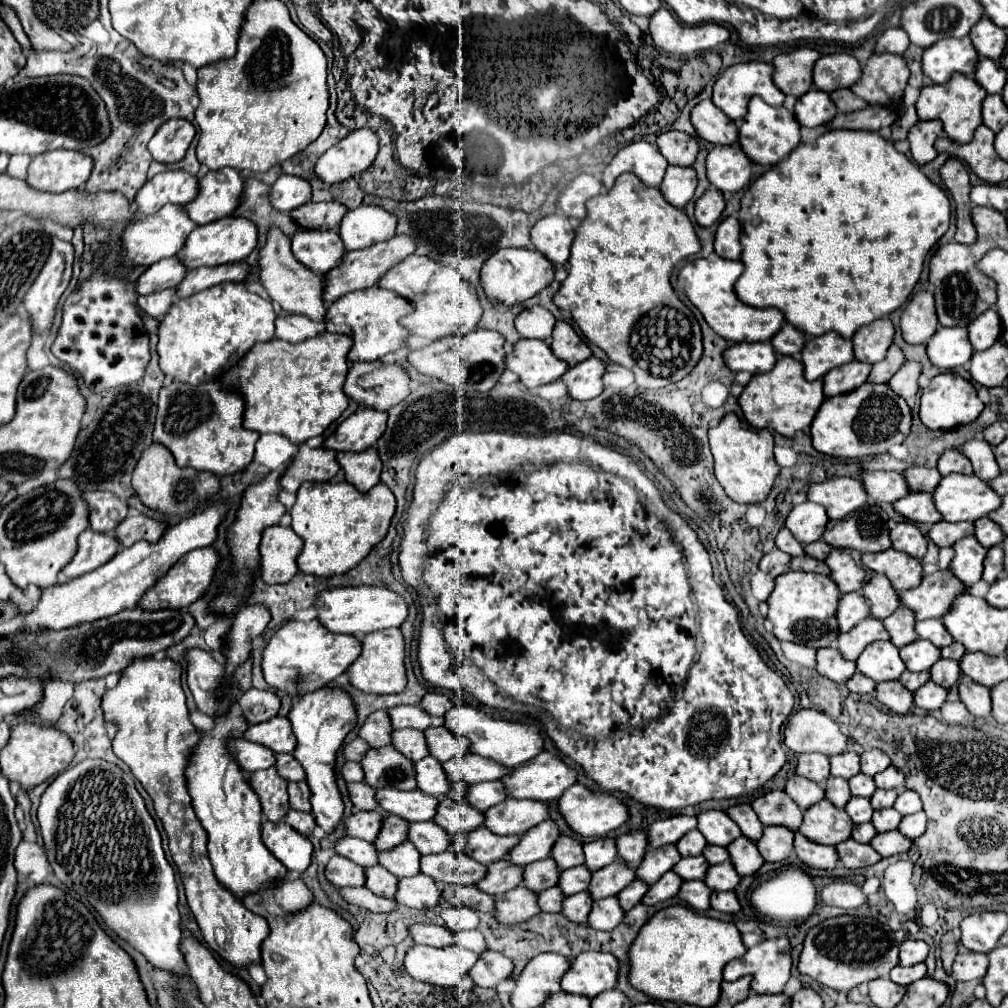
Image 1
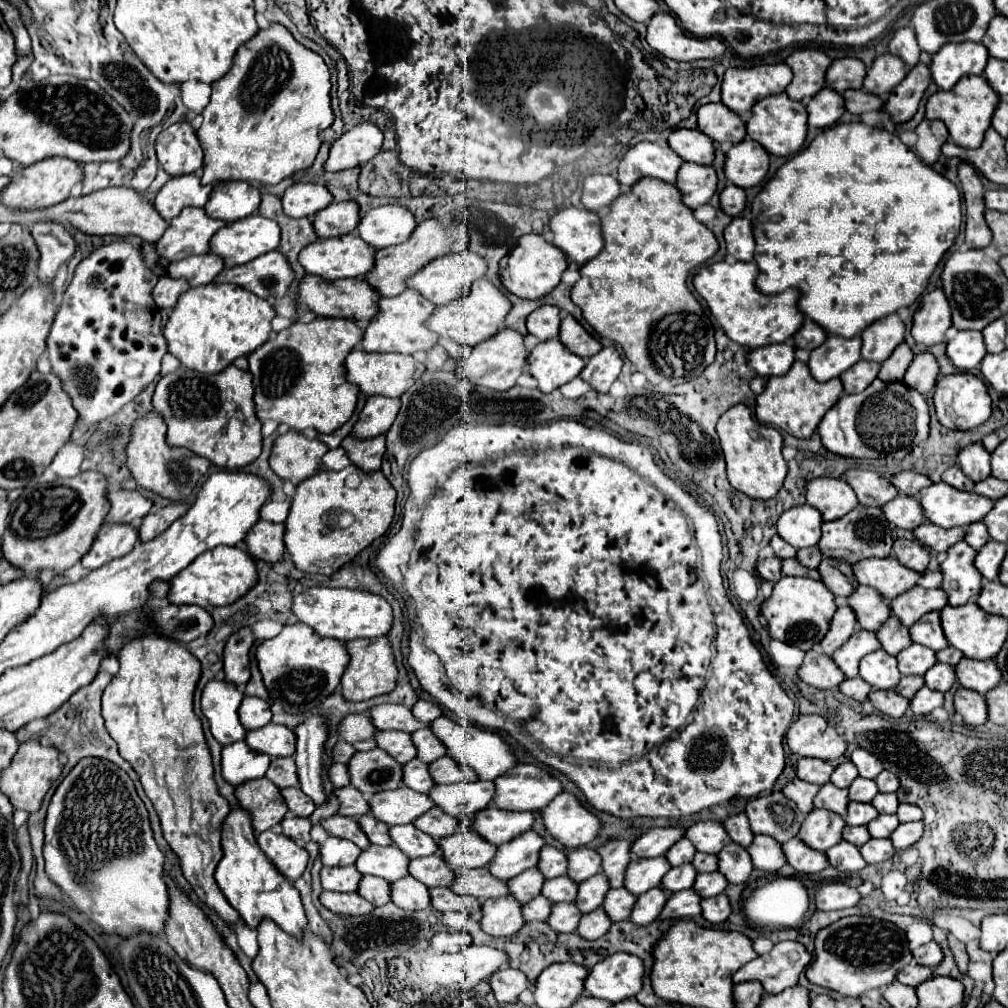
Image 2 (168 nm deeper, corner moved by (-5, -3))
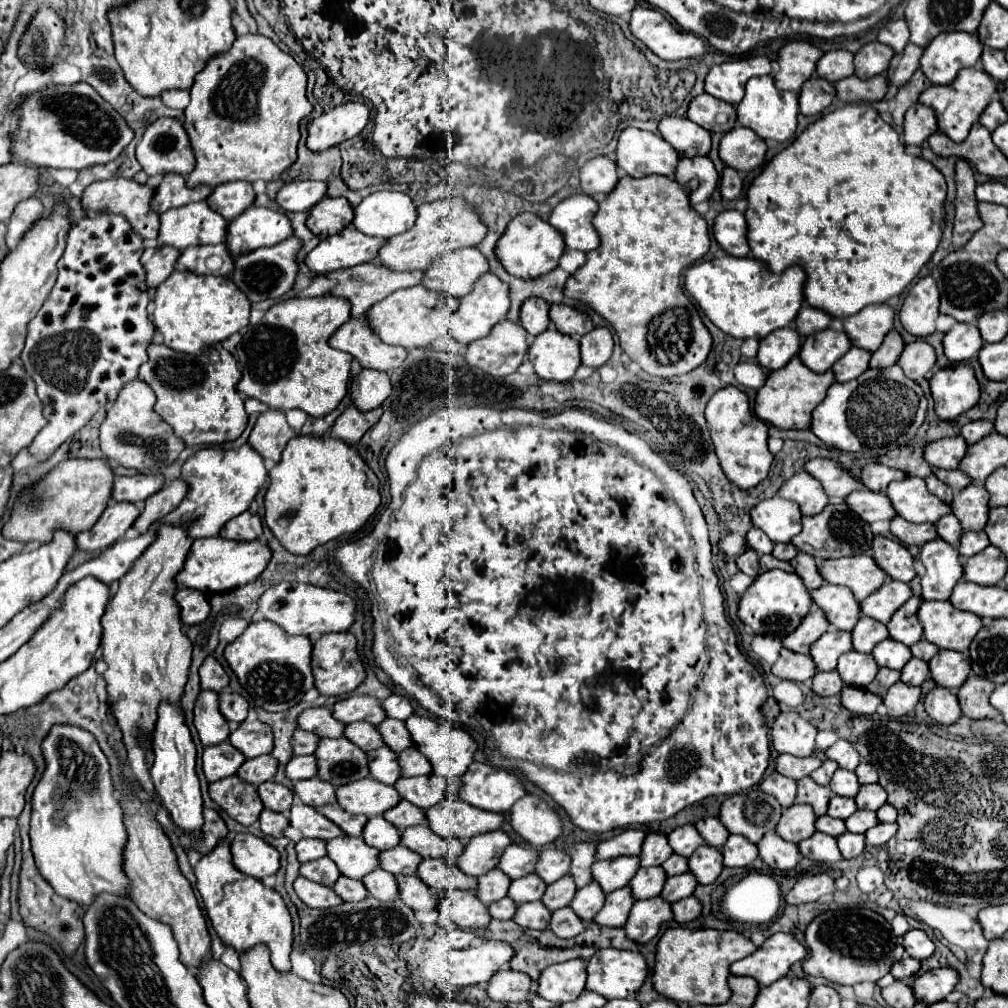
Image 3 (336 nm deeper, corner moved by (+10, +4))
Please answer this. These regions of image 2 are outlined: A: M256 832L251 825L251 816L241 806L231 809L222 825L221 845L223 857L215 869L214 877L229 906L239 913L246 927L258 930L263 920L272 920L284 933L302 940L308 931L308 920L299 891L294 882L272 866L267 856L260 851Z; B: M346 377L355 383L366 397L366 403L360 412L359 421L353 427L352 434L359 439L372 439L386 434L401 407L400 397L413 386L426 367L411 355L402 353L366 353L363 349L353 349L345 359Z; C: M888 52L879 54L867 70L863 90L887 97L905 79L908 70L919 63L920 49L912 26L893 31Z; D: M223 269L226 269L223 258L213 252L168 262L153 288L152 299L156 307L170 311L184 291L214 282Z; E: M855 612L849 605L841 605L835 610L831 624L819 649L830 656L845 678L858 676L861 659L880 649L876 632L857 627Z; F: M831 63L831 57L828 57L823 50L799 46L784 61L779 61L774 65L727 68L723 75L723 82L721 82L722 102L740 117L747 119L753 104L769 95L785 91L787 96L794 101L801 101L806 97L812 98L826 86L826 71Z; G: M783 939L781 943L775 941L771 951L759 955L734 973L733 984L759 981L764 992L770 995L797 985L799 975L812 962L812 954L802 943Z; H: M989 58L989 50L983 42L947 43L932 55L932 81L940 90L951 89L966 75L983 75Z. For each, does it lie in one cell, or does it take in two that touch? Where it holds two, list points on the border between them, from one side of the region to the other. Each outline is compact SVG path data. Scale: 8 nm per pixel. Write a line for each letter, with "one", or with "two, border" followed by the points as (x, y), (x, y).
A: one
B: two, border (366, 397), (372, 394), (379, 394), (399, 398)
C: two, border (887, 52), (897, 55), (906, 64), (908, 69)
D: two, border (165, 272), (174, 278), (183, 277), (190, 286)
E: two, border (857, 627), (844, 642), (829, 655)
F: two, border (783, 62), (792, 73), (792, 77), (785, 90)
G: one
H: one

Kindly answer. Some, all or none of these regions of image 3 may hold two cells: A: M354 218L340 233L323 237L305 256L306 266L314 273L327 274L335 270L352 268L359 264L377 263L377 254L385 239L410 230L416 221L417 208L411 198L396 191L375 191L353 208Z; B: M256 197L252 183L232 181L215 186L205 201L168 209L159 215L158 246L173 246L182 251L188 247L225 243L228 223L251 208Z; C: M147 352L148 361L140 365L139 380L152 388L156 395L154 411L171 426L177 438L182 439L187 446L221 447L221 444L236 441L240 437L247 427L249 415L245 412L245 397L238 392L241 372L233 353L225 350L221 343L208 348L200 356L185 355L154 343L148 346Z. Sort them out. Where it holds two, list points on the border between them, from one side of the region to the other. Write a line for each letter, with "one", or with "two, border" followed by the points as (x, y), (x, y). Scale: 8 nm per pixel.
A: two, border (351, 223), (363, 233), (384, 239)
B: two, border (205, 200), (210, 207), (228, 222)
C: one

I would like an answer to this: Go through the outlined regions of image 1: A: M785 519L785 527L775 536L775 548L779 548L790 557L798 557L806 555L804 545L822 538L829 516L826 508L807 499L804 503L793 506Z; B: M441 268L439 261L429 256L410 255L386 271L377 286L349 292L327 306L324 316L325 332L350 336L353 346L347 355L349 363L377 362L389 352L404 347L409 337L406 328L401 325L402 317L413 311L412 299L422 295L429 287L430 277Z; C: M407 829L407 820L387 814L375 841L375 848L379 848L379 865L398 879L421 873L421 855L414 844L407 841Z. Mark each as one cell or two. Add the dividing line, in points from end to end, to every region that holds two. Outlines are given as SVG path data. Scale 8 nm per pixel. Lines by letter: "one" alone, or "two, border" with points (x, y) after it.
A: two, border (784, 527), (793, 536), (803, 545)
B: two, border (377, 284), (379, 287), (390, 289), (410, 301)
C: two, border (406, 841), (389, 849), (379, 851)

